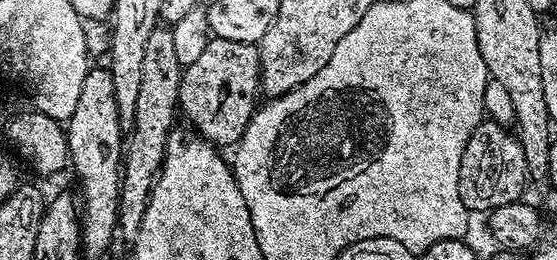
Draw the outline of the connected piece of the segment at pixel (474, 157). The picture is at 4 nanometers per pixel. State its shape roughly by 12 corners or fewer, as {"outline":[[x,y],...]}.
{"outline":[[479,122],[457,191],[468,211],[520,200],[528,175],[518,136]]}

